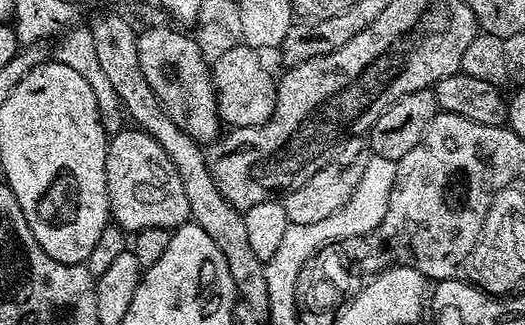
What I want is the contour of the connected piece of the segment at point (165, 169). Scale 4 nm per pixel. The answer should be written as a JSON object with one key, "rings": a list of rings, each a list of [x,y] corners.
{"rings":[[[125,129],[111,136],[106,153],[108,210],[115,226],[135,233],[147,227],[175,229],[189,222],[188,198],[182,189],[180,171],[166,149],[153,135],[139,129]]]}

